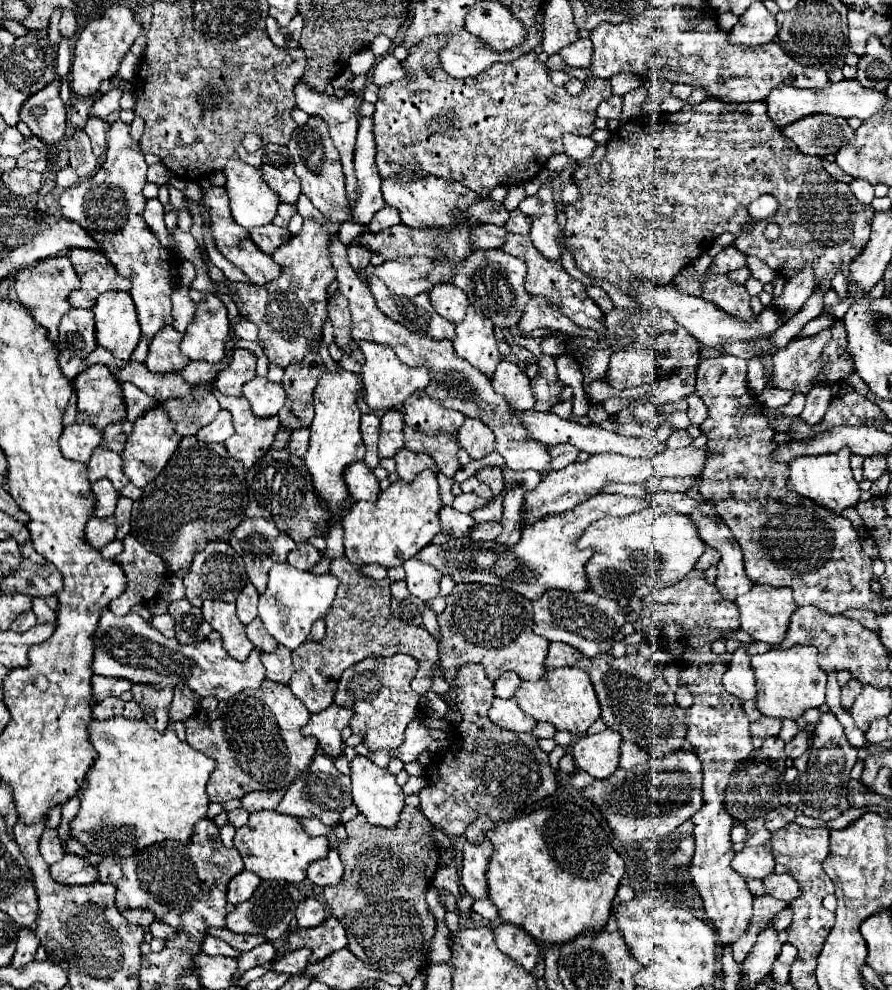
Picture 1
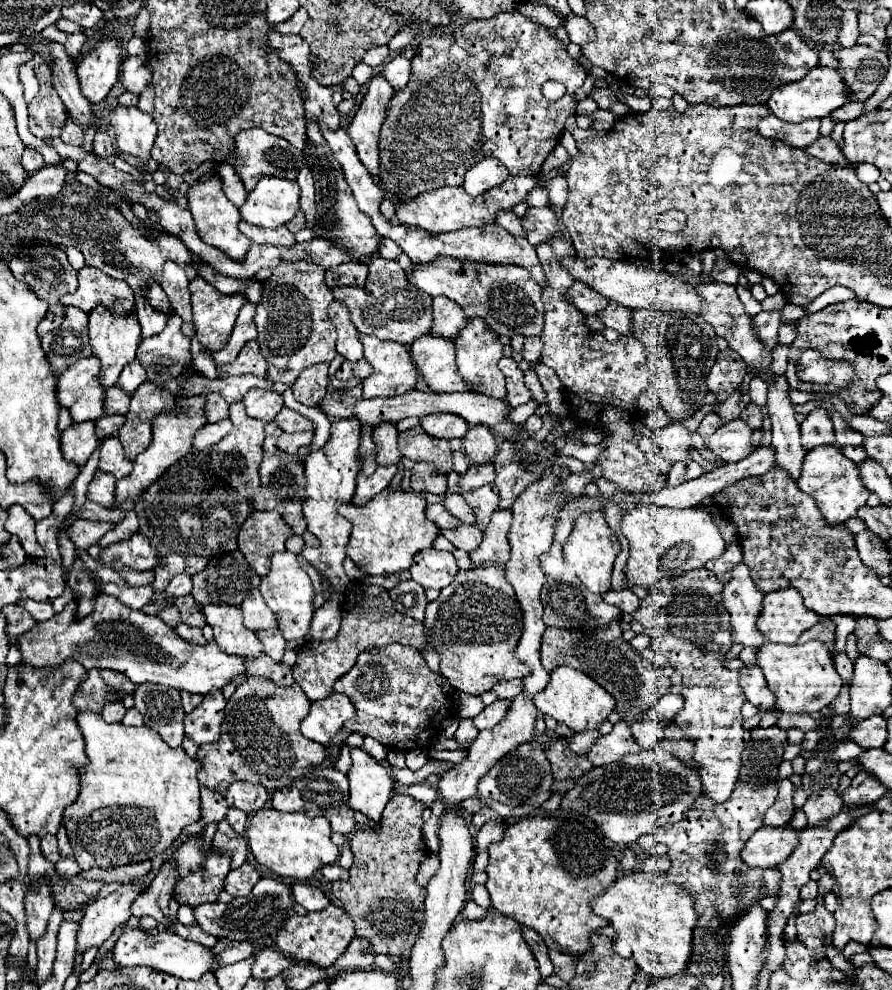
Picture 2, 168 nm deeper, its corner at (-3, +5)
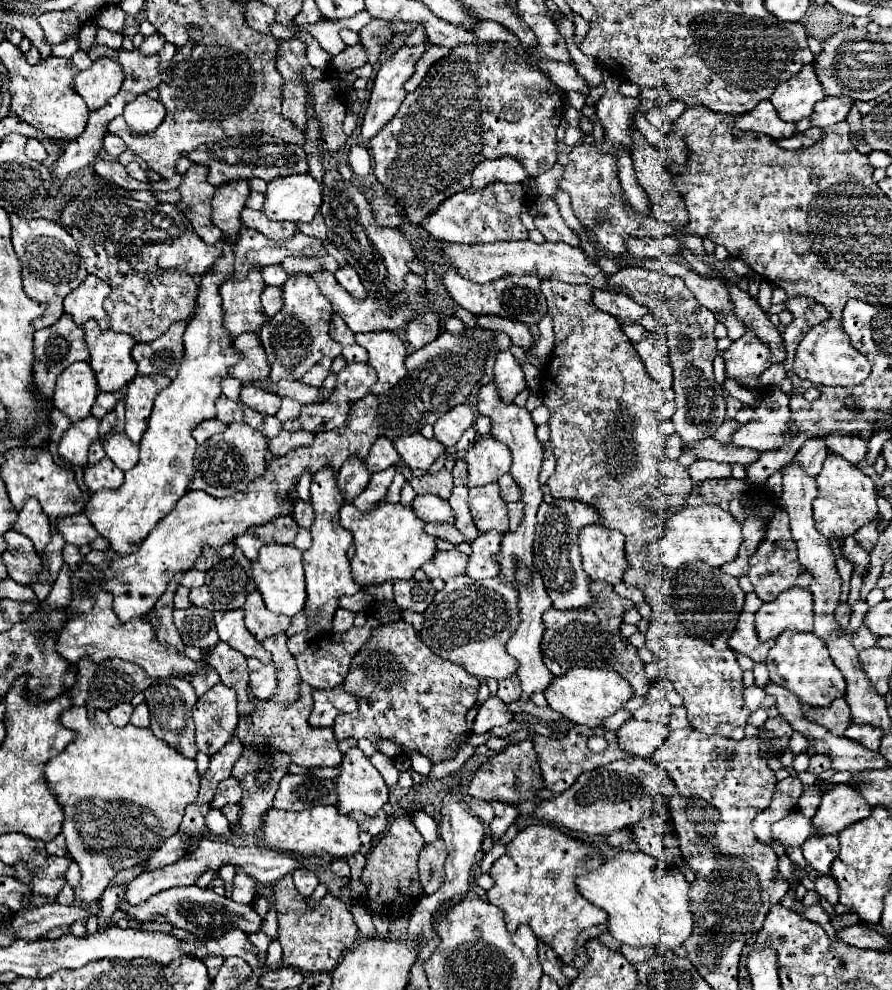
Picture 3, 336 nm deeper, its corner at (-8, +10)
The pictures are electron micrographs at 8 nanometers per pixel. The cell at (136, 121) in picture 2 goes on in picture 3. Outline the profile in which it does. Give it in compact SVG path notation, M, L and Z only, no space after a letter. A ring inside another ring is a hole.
M140 94L124 108L124 120L136 134L148 134L156 130L162 124L164 114L166 114L164 106L158 100L148 98L146 94Z

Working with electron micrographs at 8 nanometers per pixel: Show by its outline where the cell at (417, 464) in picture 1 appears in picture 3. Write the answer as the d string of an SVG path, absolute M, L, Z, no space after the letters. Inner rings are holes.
M442 468L438 472L432 472L420 478L412 478L410 486L416 490L416 494L436 494L446 500L452 492L452 474L450 470Z

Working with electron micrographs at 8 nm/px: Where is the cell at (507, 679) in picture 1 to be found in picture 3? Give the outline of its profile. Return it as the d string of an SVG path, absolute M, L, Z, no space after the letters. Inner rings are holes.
M510 676L510 678L504 678L504 680L500 680L500 688L498 688L498 698L502 700L502 702L514 702L514 700L518 700L520 698L520 680L518 680L518 676Z

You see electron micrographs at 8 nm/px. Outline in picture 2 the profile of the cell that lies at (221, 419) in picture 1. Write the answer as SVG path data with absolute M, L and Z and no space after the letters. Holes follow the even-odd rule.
M223 419L223 421L219 421L219 423L207 423L207 425L203 425L203 427L193 435L193 449L203 451L203 449L207 449L209 445L221 441L229 431L231 431L231 421L229 421L229 419Z

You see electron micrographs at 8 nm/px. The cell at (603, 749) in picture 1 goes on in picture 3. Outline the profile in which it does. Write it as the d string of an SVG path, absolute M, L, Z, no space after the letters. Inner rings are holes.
M628 720L618 728L618 746L628 752L630 756L642 756L650 758L652 752L662 744L662 740L668 738L670 728L654 722L640 722L640 720Z

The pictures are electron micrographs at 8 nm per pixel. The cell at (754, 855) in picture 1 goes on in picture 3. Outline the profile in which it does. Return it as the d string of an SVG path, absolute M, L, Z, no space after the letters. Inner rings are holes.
M798 810L790 812L786 818L772 824L772 838L778 840L784 848L804 844L808 832L812 832L812 822Z

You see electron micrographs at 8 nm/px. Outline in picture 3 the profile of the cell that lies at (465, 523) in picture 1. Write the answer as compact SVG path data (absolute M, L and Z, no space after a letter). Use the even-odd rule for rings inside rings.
M432 494L416 496L412 502L412 508L416 516L424 522L454 522L450 504L438 496L432 496Z

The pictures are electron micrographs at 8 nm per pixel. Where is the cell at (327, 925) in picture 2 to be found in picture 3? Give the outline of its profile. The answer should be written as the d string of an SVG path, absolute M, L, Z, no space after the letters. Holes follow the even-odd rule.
M284 876L284 880L274 884L274 904L278 912L278 942L282 944L282 960L286 966L302 972L332 972L340 958L354 948L358 928L348 906L340 898L326 894L318 910L308 910L306 898L298 894L292 878Z

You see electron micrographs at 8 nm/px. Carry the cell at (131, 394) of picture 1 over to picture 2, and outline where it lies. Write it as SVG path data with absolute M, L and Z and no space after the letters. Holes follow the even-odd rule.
M115 385L105 391L105 415L125 415L129 409L129 397Z

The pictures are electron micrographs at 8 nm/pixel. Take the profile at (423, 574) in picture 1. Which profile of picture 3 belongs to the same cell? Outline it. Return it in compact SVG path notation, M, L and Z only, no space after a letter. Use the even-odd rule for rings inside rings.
M450 550L450 552L436 552L430 562L422 566L426 572L428 580L448 580L452 576L460 576L466 572L468 566L468 556L462 554L460 550Z

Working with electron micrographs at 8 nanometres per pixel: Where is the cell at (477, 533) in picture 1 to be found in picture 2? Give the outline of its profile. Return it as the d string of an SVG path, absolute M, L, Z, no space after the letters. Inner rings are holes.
M473 523L473 525L459 525L455 529L441 529L441 535L447 537L457 549L467 551L467 553L477 549L481 539L483 539L483 531L479 529L477 523Z

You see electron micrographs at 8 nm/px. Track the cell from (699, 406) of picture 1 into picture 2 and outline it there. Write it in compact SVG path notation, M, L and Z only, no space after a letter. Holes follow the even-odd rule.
M709 413L709 415L703 417L697 433L699 433L703 439L707 439L707 437L711 437L711 433L715 433L715 429L719 429L719 425L723 425L721 417L719 417L717 413Z

